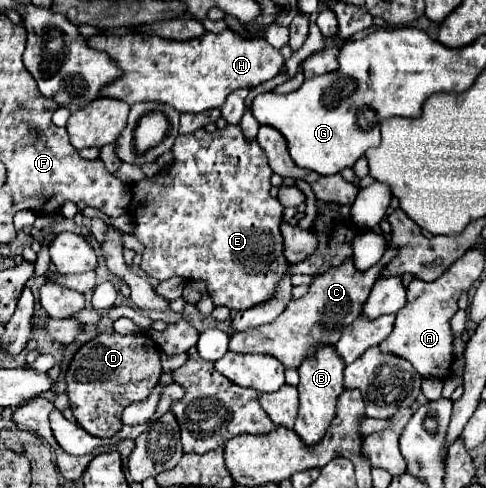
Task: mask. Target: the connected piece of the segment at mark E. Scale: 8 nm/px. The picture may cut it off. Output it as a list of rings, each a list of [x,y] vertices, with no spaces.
[[[228,124],[226,128],[218,128],[216,132],[206,132],[204,128],[194,132],[194,134],[186,134],[186,136],[178,136],[174,146],[174,164],[150,178],[144,178],[136,184],[130,186],[132,192],[132,202],[130,202],[130,216],[134,218],[134,236],[142,242],[144,252],[142,252],[142,264],[140,268],[144,270],[146,276],[156,278],[156,280],[166,280],[172,276],[186,276],[186,278],[194,278],[194,280],[206,280],[208,282],[208,294],[214,300],[214,306],[228,306],[228,308],[236,308],[236,310],[246,310],[250,306],[256,306],[258,302],[264,302],[266,298],[270,298],[272,290],[274,290],[274,282],[278,282],[282,278],[282,274],[286,272],[288,262],[282,258],[282,236],[280,236],[280,224],[282,224],[282,210],[284,206],[270,196],[270,166],[266,162],[266,154],[262,154],[262,148],[258,146],[256,140],[246,140],[242,134],[242,128],[238,124]]]

